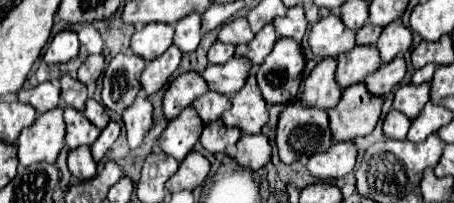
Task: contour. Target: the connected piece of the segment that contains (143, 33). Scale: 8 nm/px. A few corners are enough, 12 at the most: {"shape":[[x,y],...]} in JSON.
{"shape":[[171,24],[141,26],[131,50],[145,60],[173,44]]}

